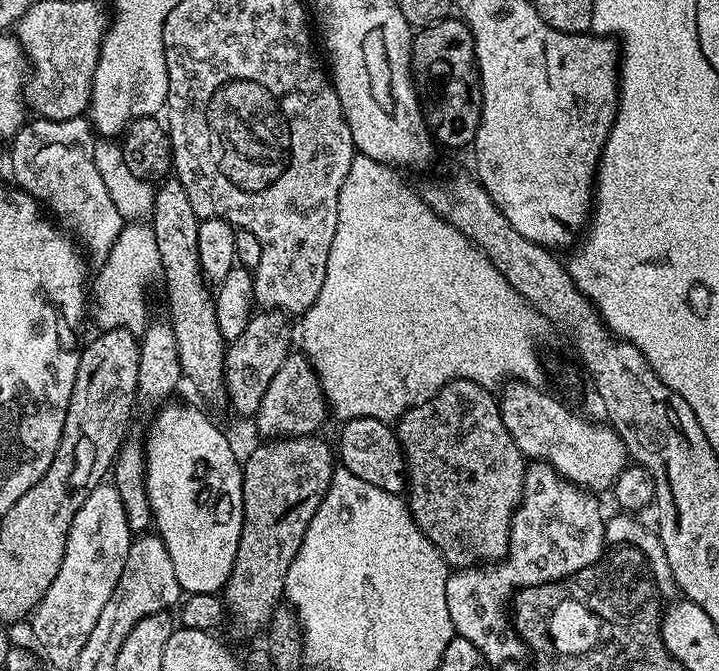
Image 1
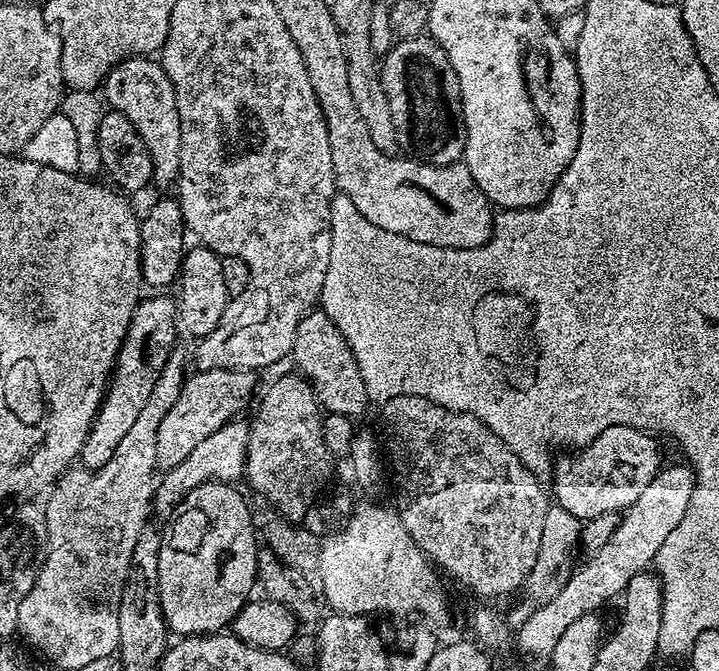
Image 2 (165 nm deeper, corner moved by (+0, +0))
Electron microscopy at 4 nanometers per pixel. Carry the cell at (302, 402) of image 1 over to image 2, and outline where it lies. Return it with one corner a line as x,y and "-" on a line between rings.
312,309
298,324
290,358
297,367
297,373
312,385
316,400
325,413
359,418
370,407
366,382
362,382
362,370
358,370
358,362
346,338
323,309

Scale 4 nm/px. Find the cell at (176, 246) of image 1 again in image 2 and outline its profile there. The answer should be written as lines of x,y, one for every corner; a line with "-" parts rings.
129,56
109,72
102,85
102,96
107,103
108,100
112,103
109,105
115,111
126,114
126,118
134,122
138,134
142,134
142,142
146,142
146,150
150,150
152,159
152,184
160,188
172,184
173,187
180,178
182,122
178,118
174,86
159,59

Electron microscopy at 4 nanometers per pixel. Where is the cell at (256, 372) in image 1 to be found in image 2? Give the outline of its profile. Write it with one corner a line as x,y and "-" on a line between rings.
212,368
209,372
197,371
196,376
189,375
178,394
178,402
170,406
162,426
158,426
158,446
156,462
161,469
167,470
178,466
194,446
205,438
210,438
214,430
222,430
231,420
237,419
248,403
251,405
252,391
256,388
257,373
243,368

